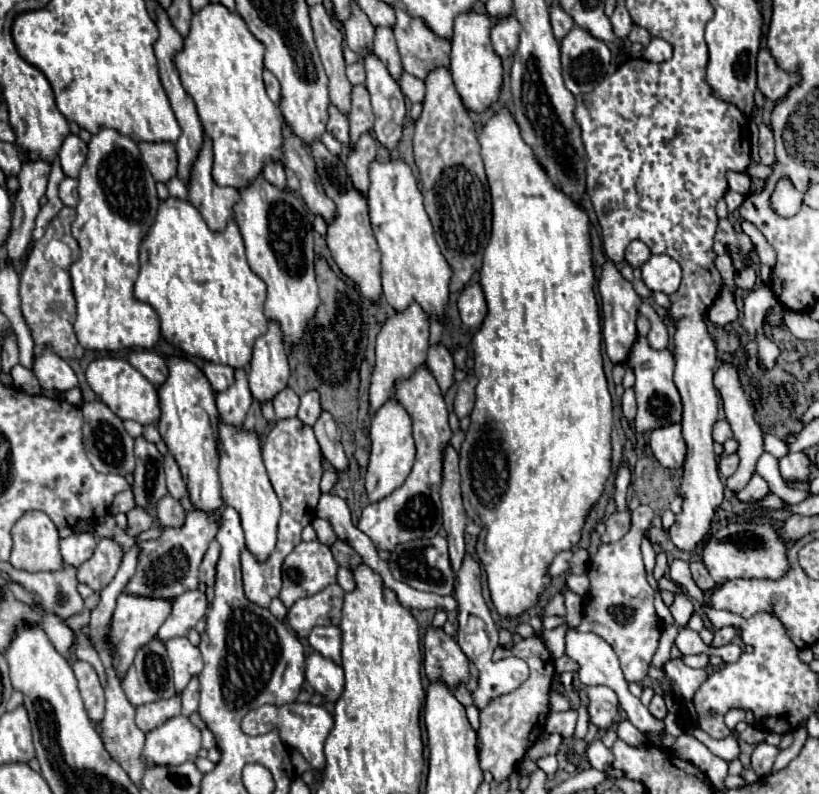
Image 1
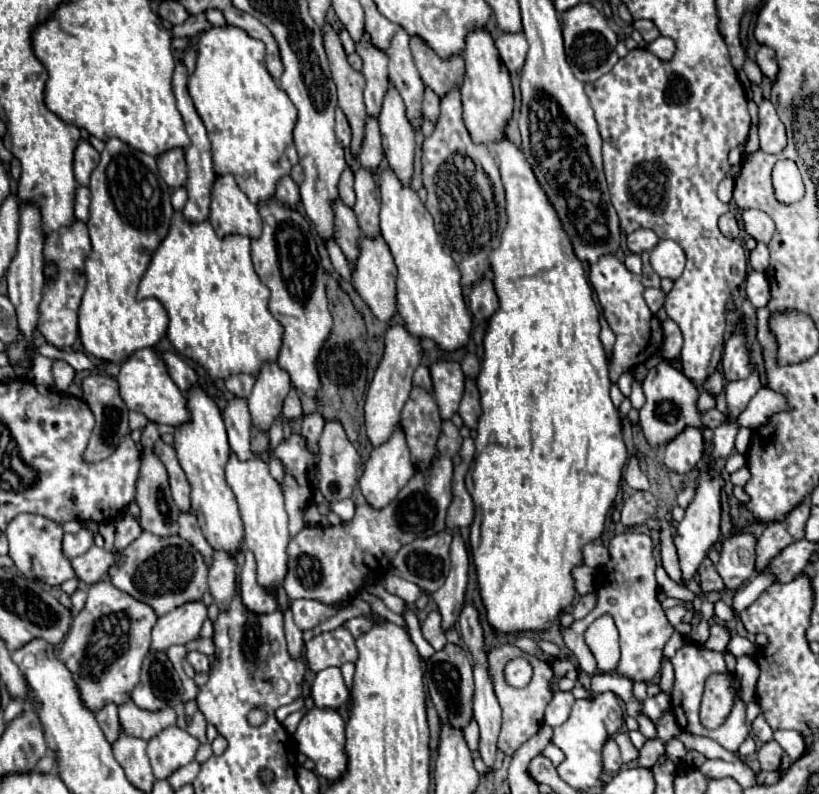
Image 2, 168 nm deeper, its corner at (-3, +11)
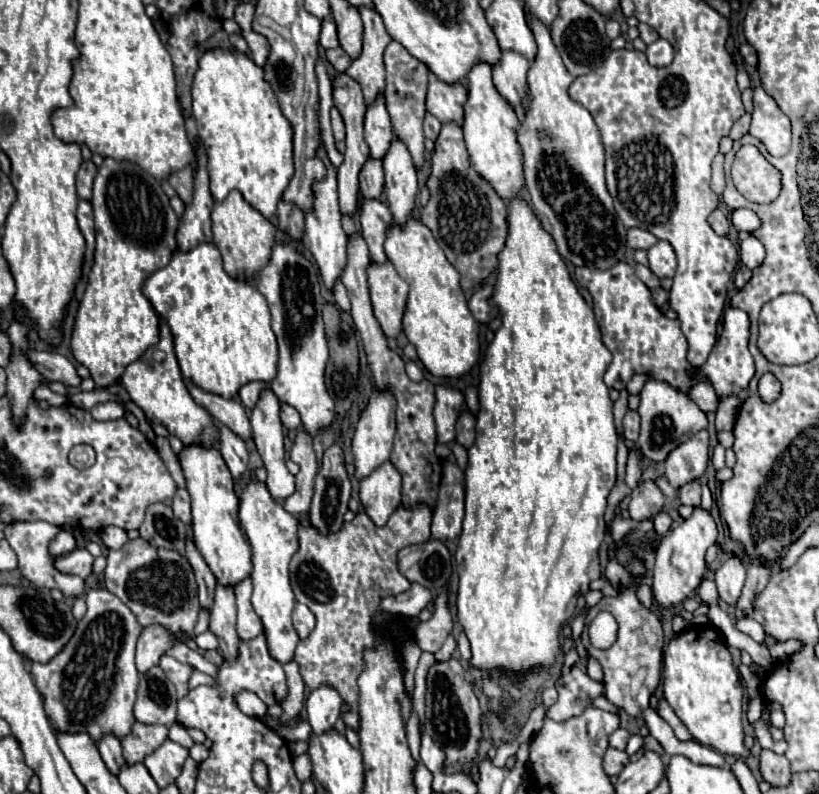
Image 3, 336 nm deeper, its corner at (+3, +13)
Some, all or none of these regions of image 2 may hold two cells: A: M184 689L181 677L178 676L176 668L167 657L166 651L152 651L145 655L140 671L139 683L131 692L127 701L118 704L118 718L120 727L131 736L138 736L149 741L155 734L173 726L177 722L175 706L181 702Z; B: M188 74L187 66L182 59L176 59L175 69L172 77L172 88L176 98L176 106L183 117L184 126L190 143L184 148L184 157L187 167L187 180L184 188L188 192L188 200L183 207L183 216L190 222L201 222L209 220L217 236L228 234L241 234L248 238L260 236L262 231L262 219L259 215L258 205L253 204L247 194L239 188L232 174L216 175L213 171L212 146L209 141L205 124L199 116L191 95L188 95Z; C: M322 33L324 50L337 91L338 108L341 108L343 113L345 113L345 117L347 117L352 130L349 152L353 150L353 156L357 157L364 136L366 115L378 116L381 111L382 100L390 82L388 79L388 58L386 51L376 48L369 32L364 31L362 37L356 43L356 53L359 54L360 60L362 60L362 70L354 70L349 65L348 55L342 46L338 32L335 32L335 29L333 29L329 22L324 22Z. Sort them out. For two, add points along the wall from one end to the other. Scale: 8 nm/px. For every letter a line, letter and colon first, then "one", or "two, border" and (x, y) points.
A: two, border (130, 696), (132, 701), (143, 709), (157, 710), (166, 706), (174, 707)
B: two, border (215, 174), (210, 187), (208, 218)
C: two, border (360, 71), (364, 79), (363, 102), (368, 114)

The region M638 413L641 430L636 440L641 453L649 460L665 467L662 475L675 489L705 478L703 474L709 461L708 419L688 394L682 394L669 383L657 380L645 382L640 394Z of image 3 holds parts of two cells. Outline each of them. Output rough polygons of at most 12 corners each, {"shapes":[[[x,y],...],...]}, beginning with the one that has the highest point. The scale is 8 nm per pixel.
{"shapes":[[[645,382],[636,440],[663,465],[708,428],[705,412],[669,383]],[[703,429],[669,453],[662,475],[673,488],[703,480],[710,462]]]}

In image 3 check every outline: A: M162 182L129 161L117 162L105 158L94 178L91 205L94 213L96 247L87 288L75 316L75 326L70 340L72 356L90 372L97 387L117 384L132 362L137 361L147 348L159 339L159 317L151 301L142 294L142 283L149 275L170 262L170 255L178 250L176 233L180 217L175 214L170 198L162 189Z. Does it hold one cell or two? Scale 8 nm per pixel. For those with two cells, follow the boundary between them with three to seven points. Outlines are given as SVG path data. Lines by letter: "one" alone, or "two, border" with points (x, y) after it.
A: one

